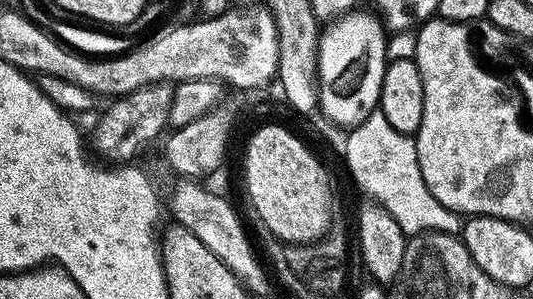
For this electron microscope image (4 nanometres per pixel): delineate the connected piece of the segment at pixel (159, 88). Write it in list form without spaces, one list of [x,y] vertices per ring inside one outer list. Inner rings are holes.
[[[159,82],[146,86],[136,93],[126,95],[113,101],[106,114],[94,130],[91,145],[97,152],[108,158],[115,165],[133,163],[144,148],[156,141],[162,132],[169,127],[172,104],[174,103],[175,85],[169,82]]]

